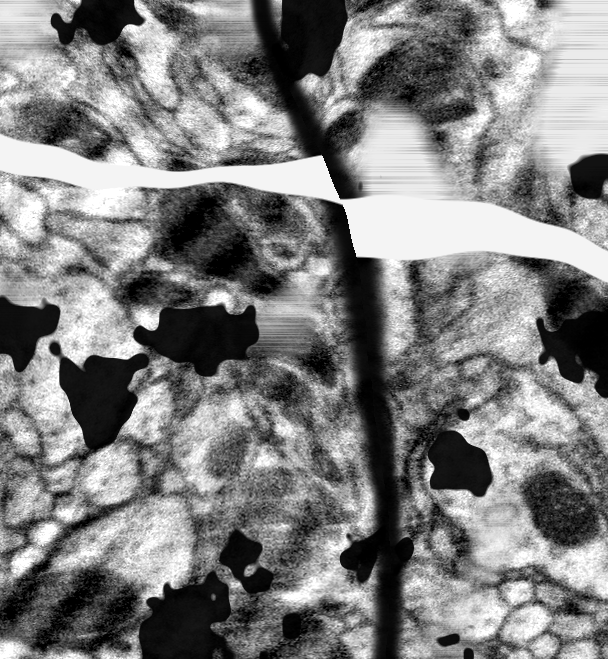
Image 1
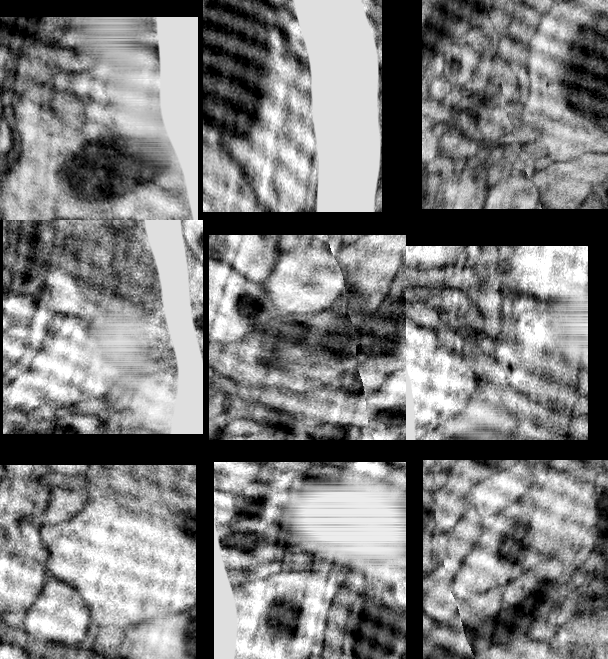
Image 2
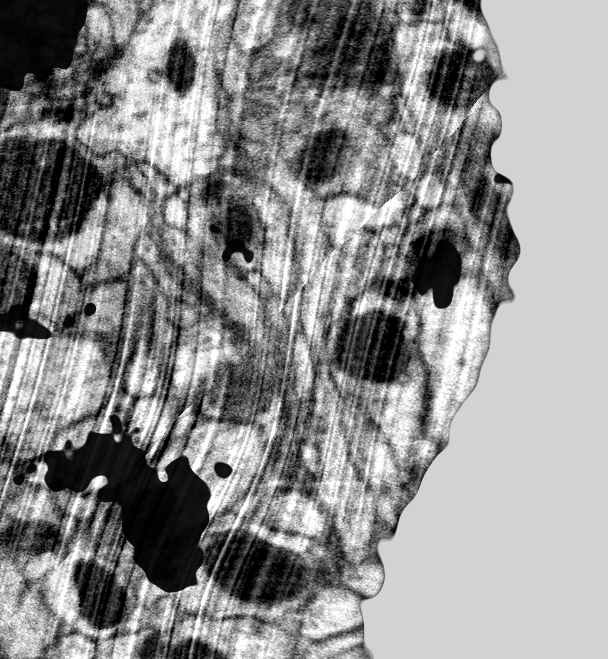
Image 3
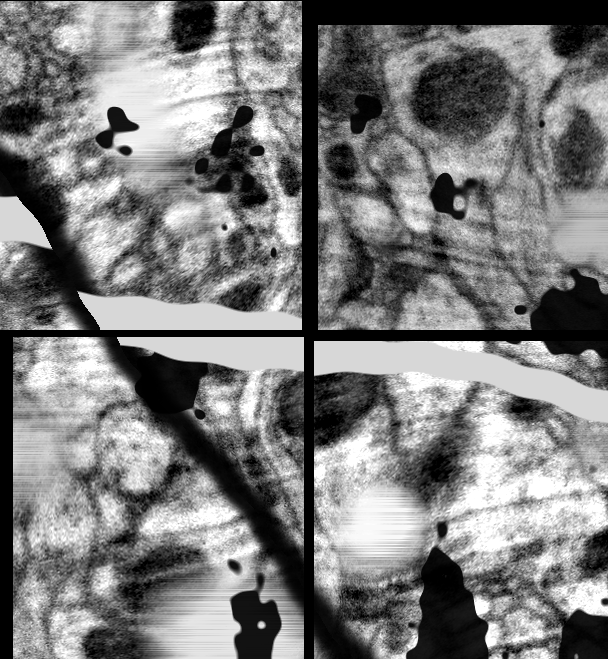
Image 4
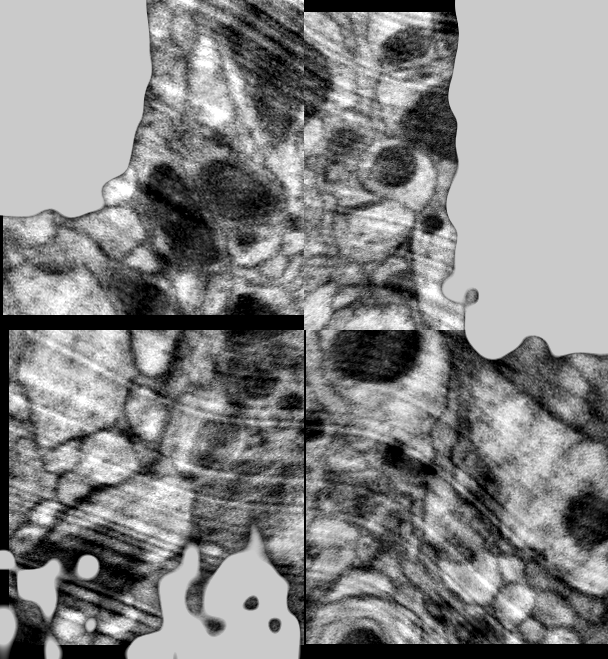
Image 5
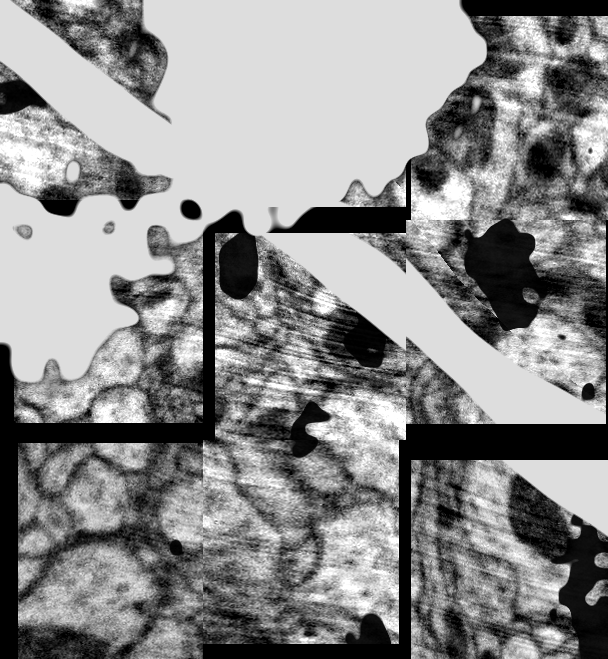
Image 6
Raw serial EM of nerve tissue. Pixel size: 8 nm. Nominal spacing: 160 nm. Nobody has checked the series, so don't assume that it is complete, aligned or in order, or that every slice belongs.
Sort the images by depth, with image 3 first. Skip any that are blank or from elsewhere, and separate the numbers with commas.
3, 4, 5, 1, 2, 6

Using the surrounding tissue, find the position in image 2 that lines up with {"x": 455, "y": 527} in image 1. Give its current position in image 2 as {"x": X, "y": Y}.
{"x": 67, "y": 77}

